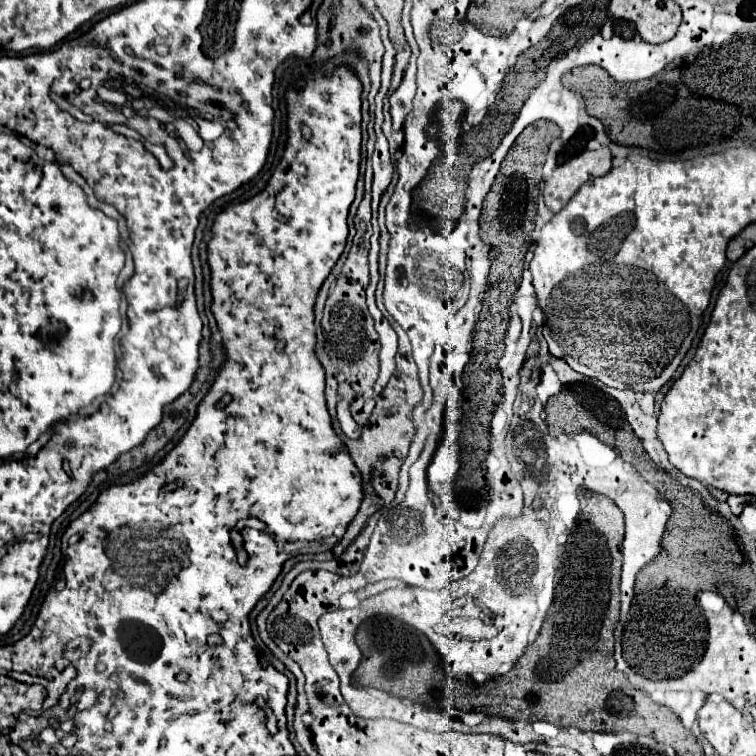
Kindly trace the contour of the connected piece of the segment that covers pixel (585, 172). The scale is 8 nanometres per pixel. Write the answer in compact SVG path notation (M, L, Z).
M601 146L599 150L585 150L555 168L553 174L545 180L543 200L549 210L559 212L571 196L591 178L603 176L611 170L611 152Z

